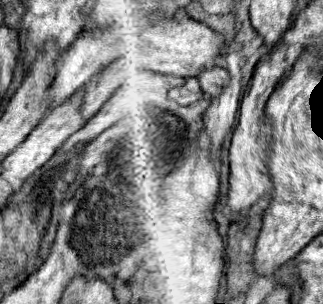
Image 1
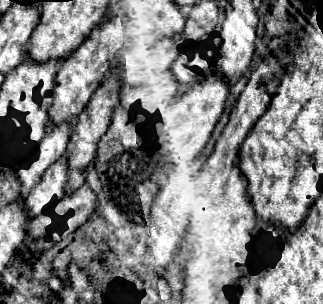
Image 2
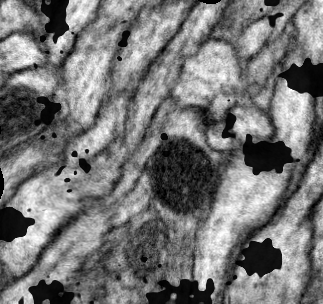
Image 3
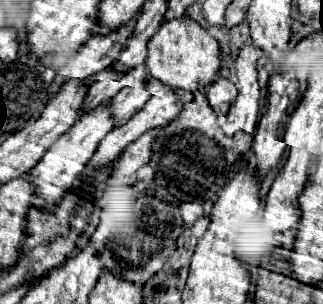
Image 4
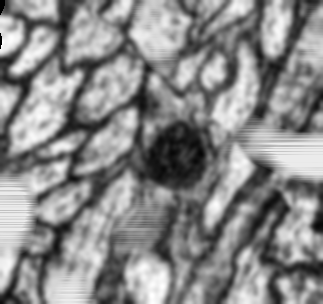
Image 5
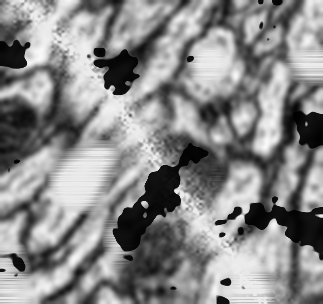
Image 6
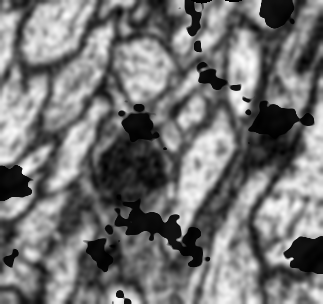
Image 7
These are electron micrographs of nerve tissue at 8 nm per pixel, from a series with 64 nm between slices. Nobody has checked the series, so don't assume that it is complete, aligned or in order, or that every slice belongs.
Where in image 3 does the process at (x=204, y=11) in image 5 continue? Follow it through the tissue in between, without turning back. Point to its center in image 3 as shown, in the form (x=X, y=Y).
(x=257, y=34)

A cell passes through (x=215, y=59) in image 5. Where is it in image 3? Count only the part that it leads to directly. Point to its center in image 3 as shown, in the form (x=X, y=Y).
(x=249, y=126)

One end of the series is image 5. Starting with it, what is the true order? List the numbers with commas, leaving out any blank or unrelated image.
5, 7, 2, 3, 6, 4, 1

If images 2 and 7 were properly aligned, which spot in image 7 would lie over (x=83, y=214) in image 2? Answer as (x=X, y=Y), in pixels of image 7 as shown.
(x=76, y=208)

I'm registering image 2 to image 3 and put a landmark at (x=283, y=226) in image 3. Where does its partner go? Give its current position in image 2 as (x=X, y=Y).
(x=217, y=173)

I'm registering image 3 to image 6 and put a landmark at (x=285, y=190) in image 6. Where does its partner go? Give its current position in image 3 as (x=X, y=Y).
(x=306, y=200)

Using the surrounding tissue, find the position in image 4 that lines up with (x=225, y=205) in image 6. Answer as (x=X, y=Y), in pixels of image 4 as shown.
(x=228, y=200)

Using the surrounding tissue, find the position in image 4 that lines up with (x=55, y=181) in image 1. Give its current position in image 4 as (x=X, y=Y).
(x=97, y=185)

